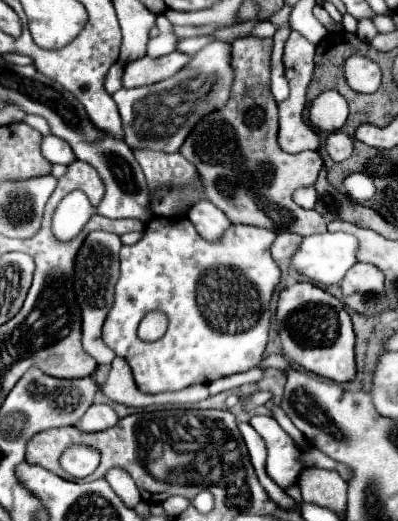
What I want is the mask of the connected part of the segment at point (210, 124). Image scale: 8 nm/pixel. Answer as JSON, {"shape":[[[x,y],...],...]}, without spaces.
{"shape":[[[239,38],[233,42],[233,68],[235,82],[231,88],[231,98],[227,106],[205,116],[189,134],[185,144],[181,146],[181,154],[197,168],[203,186],[205,198],[211,200],[219,210],[227,214],[233,224],[251,224],[267,228],[275,234],[279,232],[295,232],[299,236],[311,236],[327,232],[327,220],[315,210],[305,210],[293,202],[293,192],[303,186],[313,186],[317,174],[323,166],[321,156],[317,152],[299,152],[287,154],[277,144],[277,102],[269,88],[269,72],[271,72],[271,38]]]}

